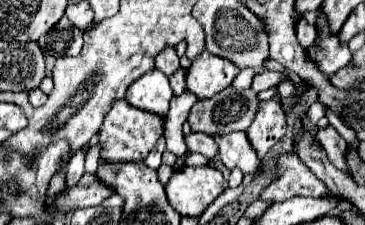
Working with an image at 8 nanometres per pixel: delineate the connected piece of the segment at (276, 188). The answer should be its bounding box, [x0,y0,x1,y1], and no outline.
[261,153,329,201]

